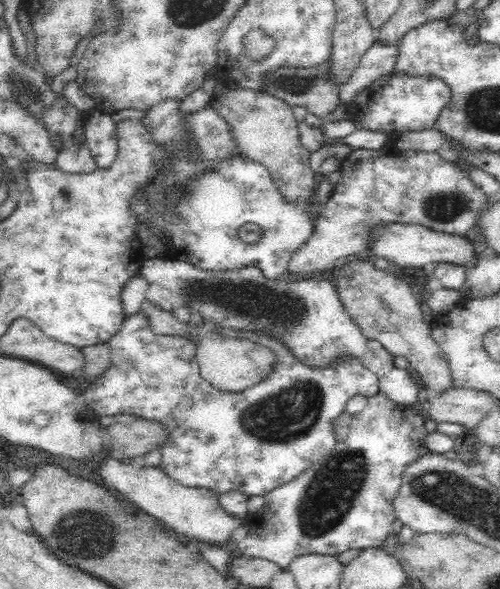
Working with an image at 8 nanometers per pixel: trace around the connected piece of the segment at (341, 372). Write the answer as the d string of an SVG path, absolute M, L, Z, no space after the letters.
M141 312L131 314L131 316L125 318L121 330L107 342L107 344L111 346L111 366L107 368L107 372L103 372L103 376L99 376L97 380L91 382L89 390L83 394L83 400L85 400L85 404L87 404L91 410L95 410L99 416L131 414L131 416L139 416L139 418L143 418L143 420L155 420L155 422L159 422L159 424L167 430L167 438L165 438L167 442L163 442L163 446L159 448L159 450L161 450L161 456L163 456L159 468L161 468L163 472L167 472L167 476L169 476L171 480L175 480L175 482L179 482L179 484L183 484L183 486L189 486L189 488L207 488L207 490L211 490L215 496L225 494L225 492L229 492L229 490L243 492L247 498L251 498L251 496L265 496L265 494L269 494L271 490L279 488L281 484L287 484L287 482L295 480L297 476L301 476L305 470L309 470L313 464L321 462L329 452L335 450L335 446L337 446L337 436L335 436L335 430L333 430L333 420L339 418L339 416L345 412L345 406L347 406L349 398L353 398L353 396L357 396L357 394L371 398L371 396L379 394L381 388L379 388L379 378L377 378L377 374L371 372L371 368L363 366L363 364L361 364L357 358L353 358L353 356L351 356L351 358L339 358L339 360L335 360L333 364L329 364L327 368L311 368L311 366L299 362L299 360L291 354L291 350L289 350L283 342L279 342L277 338L271 338L271 336L267 338L267 336L263 336L263 334L253 334L251 340L253 340L255 344L261 344L261 346L269 348L269 350L275 354L277 360L275 360L275 364L273 364L273 370L269 372L269 376L267 376L263 382L253 384L251 388L243 390L241 394L239 394L239 392L221 392L221 390L213 388L213 384L211 384L209 380L205 380L205 378L201 376L201 366L199 366L199 360L197 360L197 342L195 342L195 340L189 340L187 336L161 336L161 334L155 334L145 314L141 314Z

